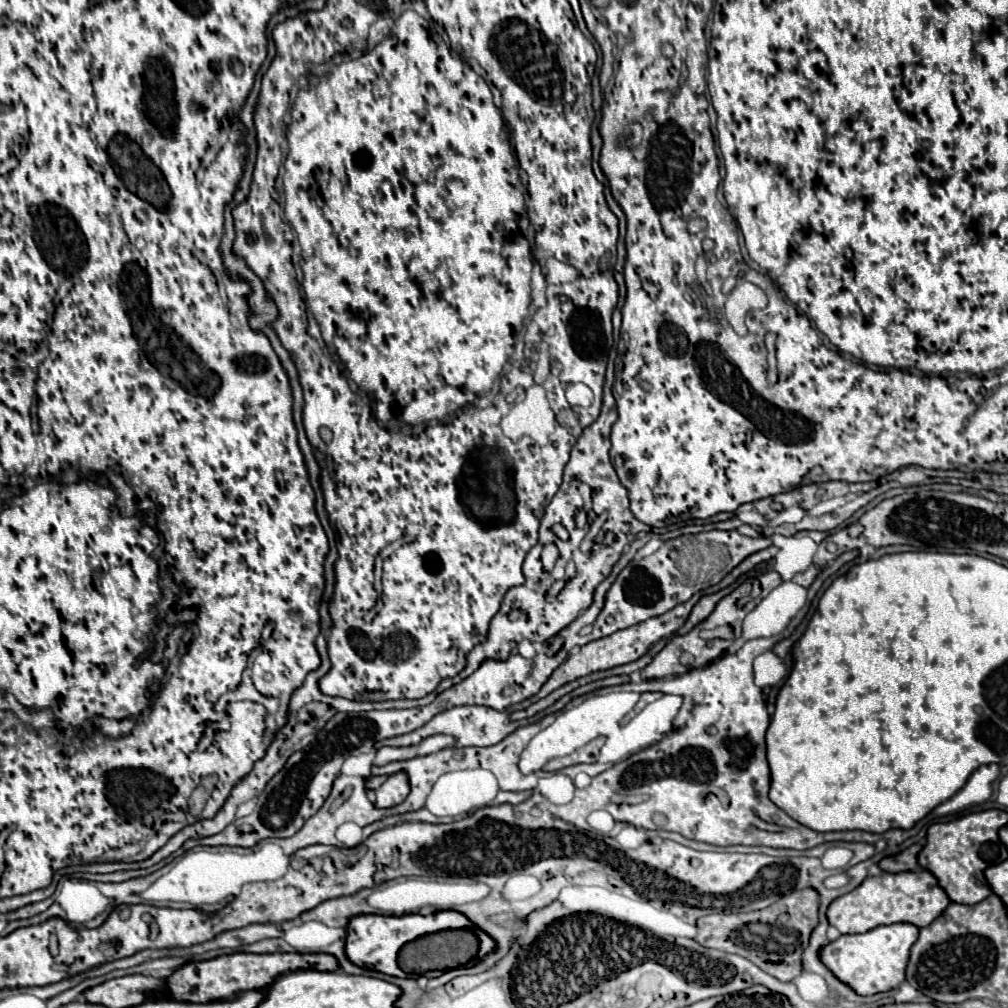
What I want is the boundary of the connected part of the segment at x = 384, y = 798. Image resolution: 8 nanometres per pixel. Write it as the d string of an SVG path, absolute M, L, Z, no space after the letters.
M397 773L387 777L387 781L375 791L375 807L387 809L405 801L409 793L409 779L405 773Z

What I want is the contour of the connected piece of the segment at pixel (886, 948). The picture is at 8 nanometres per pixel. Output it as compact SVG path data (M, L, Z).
M911 923L881 925L861 935L841 935L831 941L821 951L821 961L839 977L843 983L851 985L859 995L875 995L883 991L897 989L905 981L905 967L911 945L919 937L919 927Z

